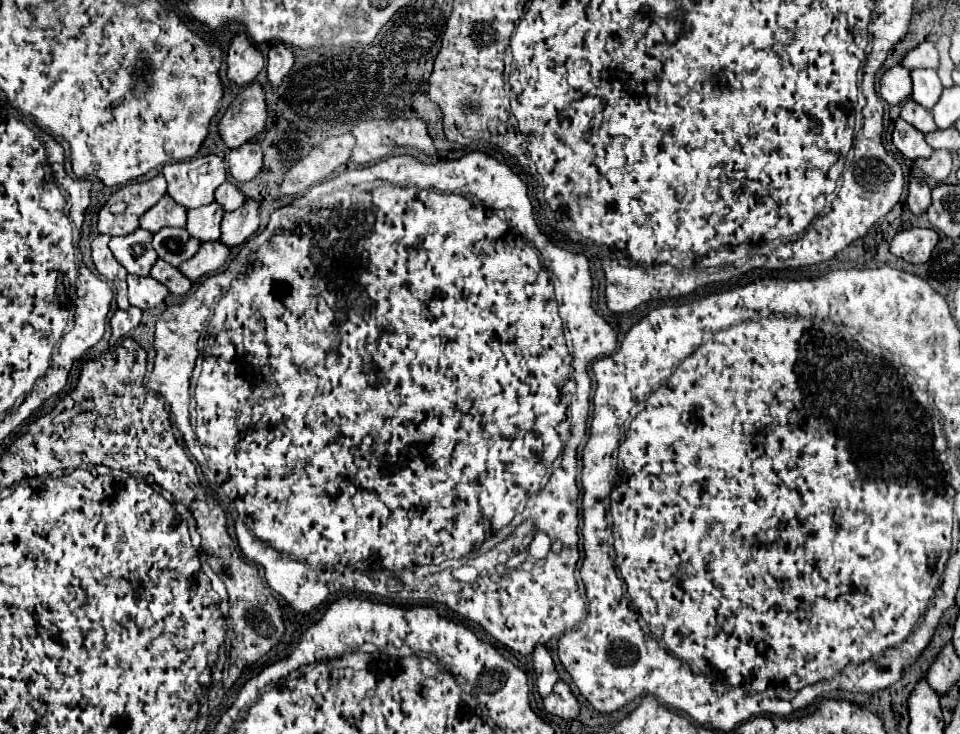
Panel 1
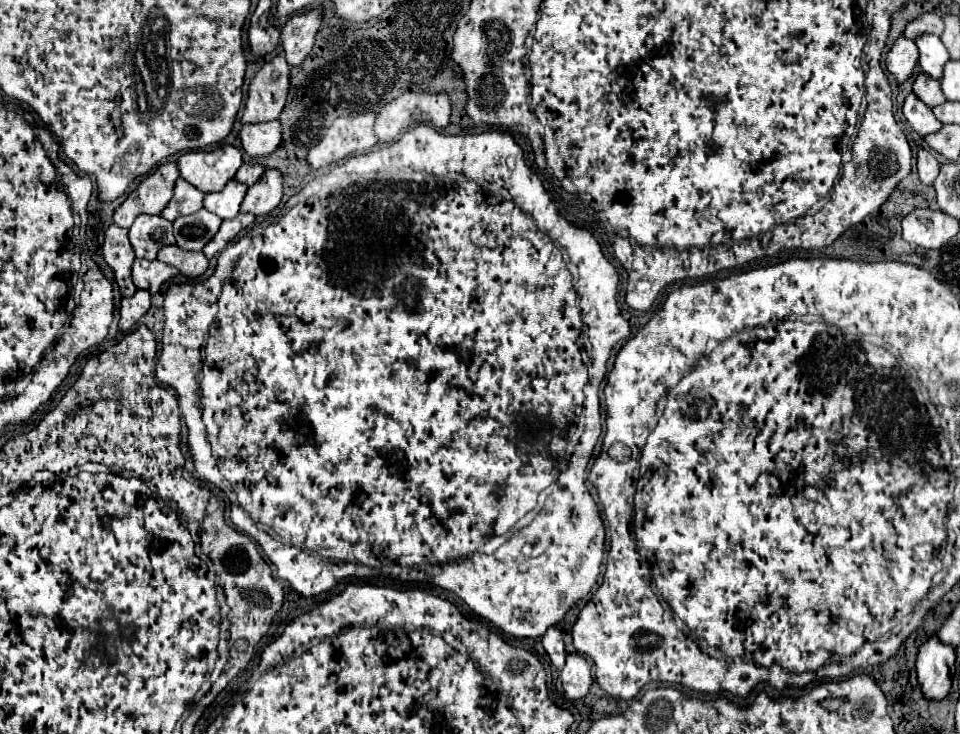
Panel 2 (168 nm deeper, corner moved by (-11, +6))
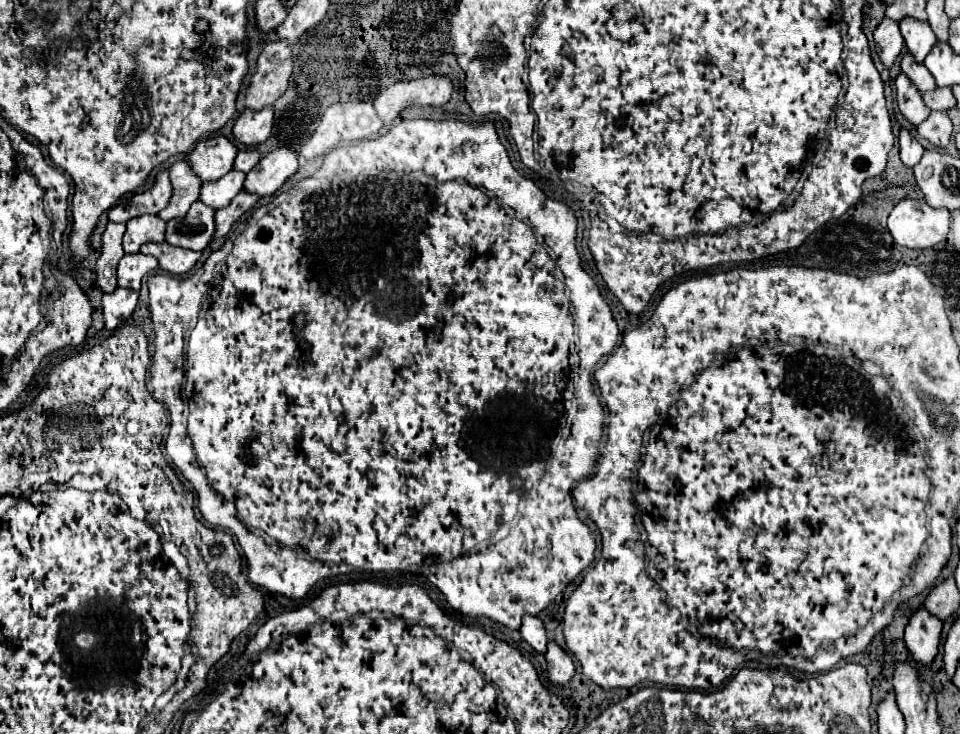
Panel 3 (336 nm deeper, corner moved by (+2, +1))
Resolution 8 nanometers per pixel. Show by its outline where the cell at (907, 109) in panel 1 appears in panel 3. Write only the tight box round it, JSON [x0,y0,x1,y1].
[900,53,936,93]

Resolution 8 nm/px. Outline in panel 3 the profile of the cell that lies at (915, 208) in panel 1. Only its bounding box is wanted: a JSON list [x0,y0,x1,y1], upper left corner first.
[900,129,924,167]

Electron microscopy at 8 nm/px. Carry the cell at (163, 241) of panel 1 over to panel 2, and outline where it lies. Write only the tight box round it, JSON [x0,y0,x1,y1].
[173,208,221,250]

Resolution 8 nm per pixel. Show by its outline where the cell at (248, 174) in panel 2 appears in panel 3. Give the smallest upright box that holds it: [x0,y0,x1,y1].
[234,149,262,173]

